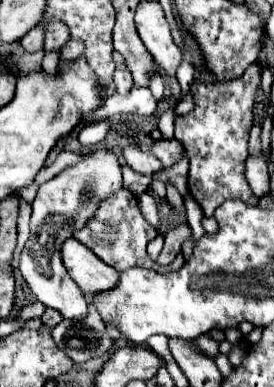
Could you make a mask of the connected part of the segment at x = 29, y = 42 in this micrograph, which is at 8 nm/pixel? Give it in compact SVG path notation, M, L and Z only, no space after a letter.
M37 25L37 27L33 27L23 39L21 39L21 47L25 49L25 51L41 51L43 49L43 27L41 25Z

